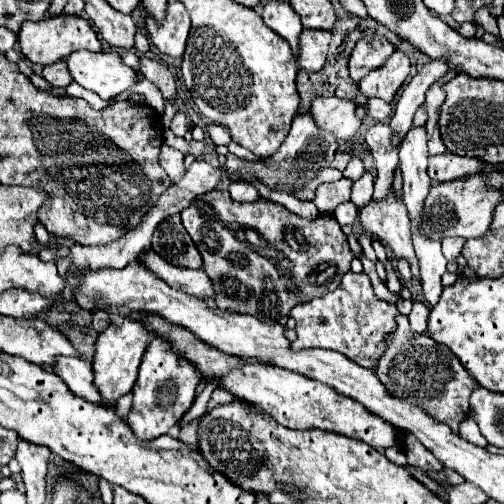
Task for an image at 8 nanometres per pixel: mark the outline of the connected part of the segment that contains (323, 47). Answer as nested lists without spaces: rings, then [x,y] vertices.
[[[303,30],[301,34],[301,54],[299,56],[327,56],[327,46],[331,32]]]

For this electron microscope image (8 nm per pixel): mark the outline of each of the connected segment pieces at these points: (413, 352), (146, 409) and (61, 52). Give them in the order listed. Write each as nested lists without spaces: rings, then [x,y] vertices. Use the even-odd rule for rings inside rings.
[[[399,314],[395,322],[397,326],[393,334],[387,336],[387,348],[379,358],[375,376],[395,398],[421,406],[435,420],[447,422],[453,434],[459,434],[459,424],[469,416],[469,396],[473,392],[471,374],[447,346],[435,342],[429,334],[413,334],[403,314]]]
[[[153,338],[145,350],[143,362],[139,366],[139,378],[133,386],[133,406],[127,416],[127,424],[133,434],[139,440],[153,440],[157,436],[167,434],[191,406],[199,382],[201,376],[195,366],[175,356],[167,340]]]
[[[59,14],[59,16],[49,16],[43,18],[39,22],[27,22],[21,26],[19,34],[17,34],[17,44],[21,54],[33,62],[33,64],[53,64],[59,60],[65,60],[67,56],[71,56],[71,52],[75,50],[91,50],[91,52],[101,52],[101,42],[95,34],[95,30],[89,26],[89,22],[81,16],[67,16],[67,14]]]

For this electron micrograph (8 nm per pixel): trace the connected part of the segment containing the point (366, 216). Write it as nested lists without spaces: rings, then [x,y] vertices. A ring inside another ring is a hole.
[[[389,192],[387,200],[371,202],[367,208],[359,210],[359,222],[363,234],[379,240],[395,260],[405,260],[411,266],[411,274],[415,280],[421,280],[419,260],[415,256],[411,244],[411,224],[409,214],[403,202],[399,202],[393,192]]]

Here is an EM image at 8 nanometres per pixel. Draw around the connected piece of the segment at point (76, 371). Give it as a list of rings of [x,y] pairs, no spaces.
[[[57,356],[51,370],[67,384],[67,388],[75,396],[79,396],[87,402],[101,404],[101,396],[99,396],[97,388],[93,386],[93,372],[91,372],[89,362],[75,358],[75,356]]]

